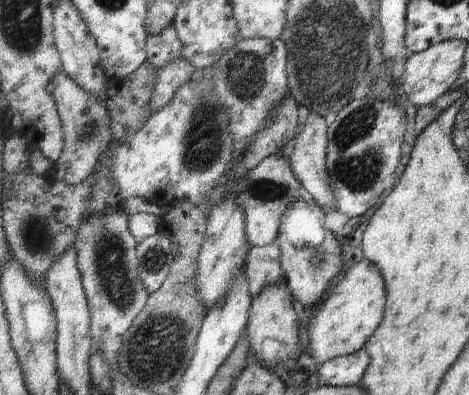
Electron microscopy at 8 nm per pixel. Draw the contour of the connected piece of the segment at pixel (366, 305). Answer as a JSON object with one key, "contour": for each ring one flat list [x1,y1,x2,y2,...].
{"contour":[[362,259,345,269,344,275,336,278,322,301,318,301,306,327,307,353,316,364,358,352,378,328,385,305,384,285,378,273,374,265]]}

